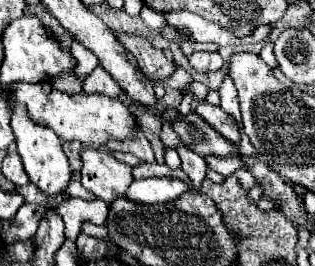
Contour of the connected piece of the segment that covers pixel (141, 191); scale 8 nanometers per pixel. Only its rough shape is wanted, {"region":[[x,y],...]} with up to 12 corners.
{"region":[[174,176],[134,180],[126,198],[170,202],[188,192]]}

